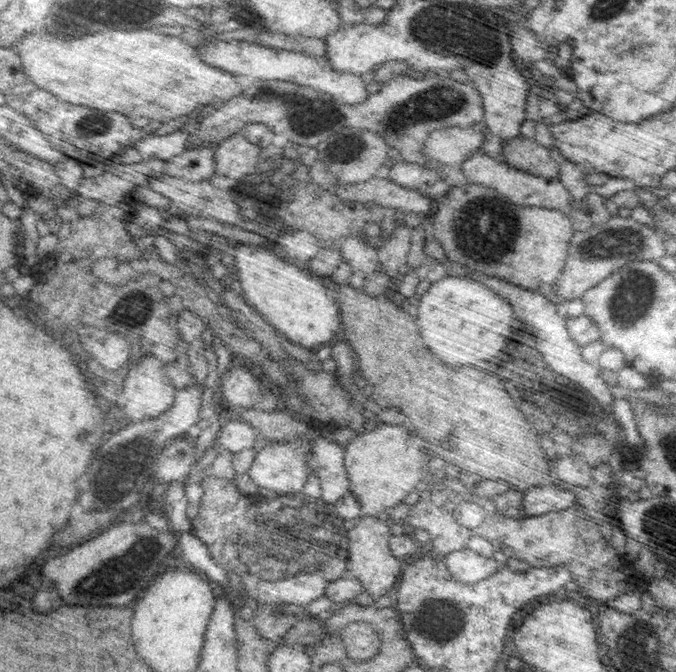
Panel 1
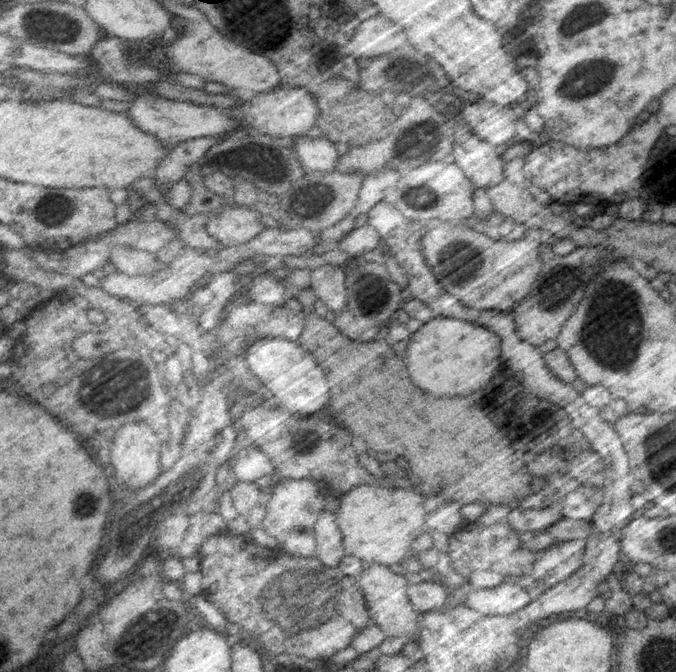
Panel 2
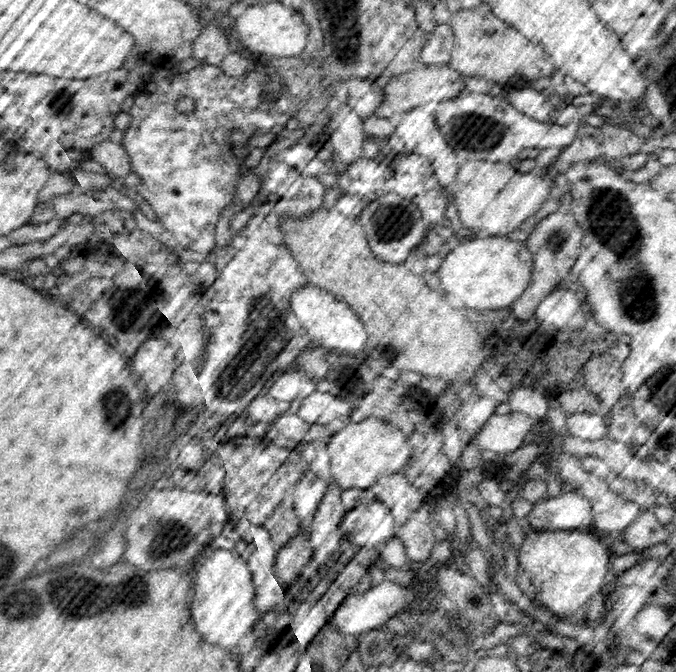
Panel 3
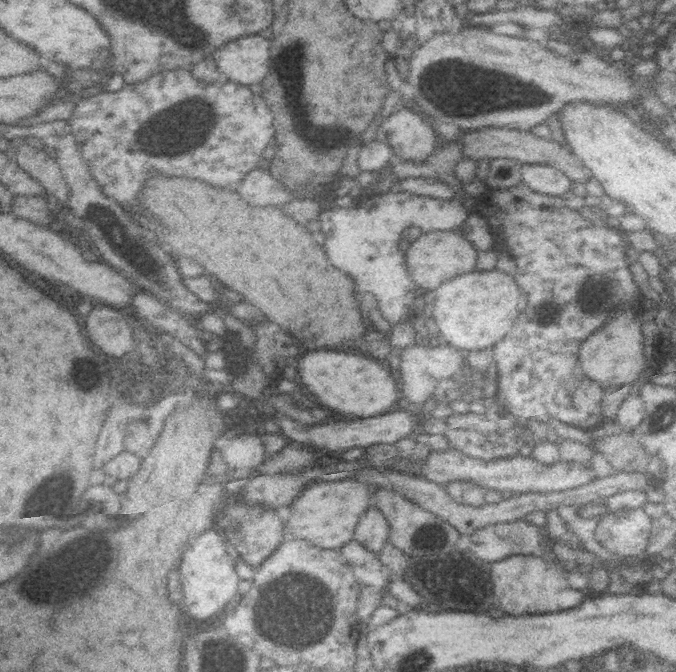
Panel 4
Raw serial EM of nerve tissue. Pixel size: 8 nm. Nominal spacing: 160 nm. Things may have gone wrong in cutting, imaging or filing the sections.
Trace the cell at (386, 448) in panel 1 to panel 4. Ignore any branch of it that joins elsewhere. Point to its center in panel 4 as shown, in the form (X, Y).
(326, 513)

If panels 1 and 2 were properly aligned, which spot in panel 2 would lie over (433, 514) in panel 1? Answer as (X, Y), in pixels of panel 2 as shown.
(439, 558)

